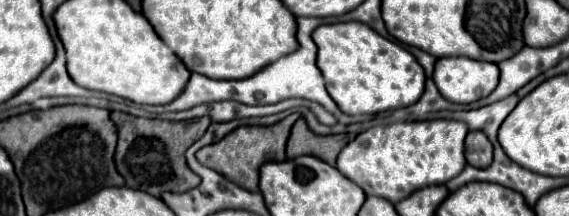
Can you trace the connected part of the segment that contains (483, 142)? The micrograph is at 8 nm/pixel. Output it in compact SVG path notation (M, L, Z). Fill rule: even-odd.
M470 131L466 137L466 161L472 167L488 167L492 163L492 143L482 131Z

